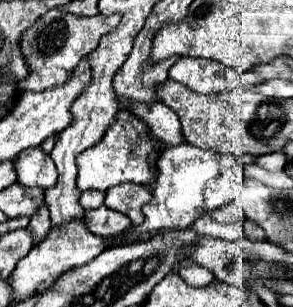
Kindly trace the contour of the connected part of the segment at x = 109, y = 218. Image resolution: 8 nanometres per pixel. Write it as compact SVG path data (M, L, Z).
M106 206L96 210L86 210L84 222L92 234L100 234L100 236L114 236L130 228L130 220L124 214L110 210Z

